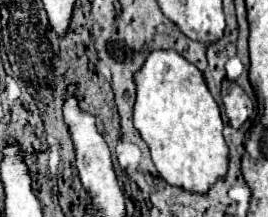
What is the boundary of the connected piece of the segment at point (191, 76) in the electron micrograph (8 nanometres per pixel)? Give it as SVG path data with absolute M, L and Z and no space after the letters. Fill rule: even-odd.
M150 52L136 78L134 126L148 144L160 176L186 192L206 196L208 190L226 176L230 150L222 136L222 116L216 100L208 92L202 72L178 52Z

